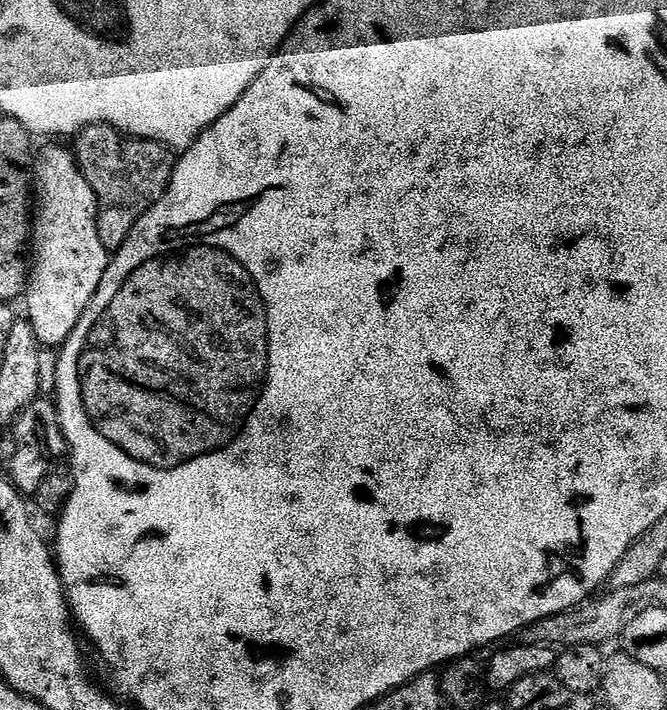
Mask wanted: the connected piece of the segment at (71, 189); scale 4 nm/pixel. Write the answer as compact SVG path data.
M52 142L49 148L35 153L32 170L32 191L34 193L34 215L30 233L30 271L26 285L28 312L26 318L32 324L34 334L41 345L60 346L68 339L74 326L82 318L84 307L92 301L98 286L108 268L110 254L98 238L96 225L96 199L90 184L76 166L76 157L71 151L59 148Z

